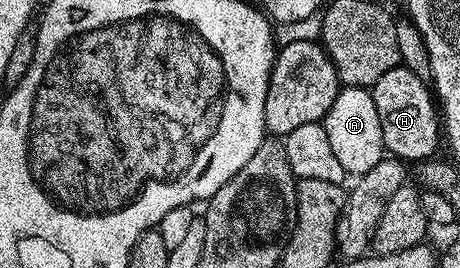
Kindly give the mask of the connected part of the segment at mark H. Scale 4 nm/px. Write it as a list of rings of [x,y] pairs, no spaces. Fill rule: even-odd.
[[[403,63],[394,66],[382,79],[370,87],[378,119],[382,123],[385,150],[404,163],[426,161],[437,156],[436,148],[442,145],[442,121],[433,90],[425,78],[415,74]]]

